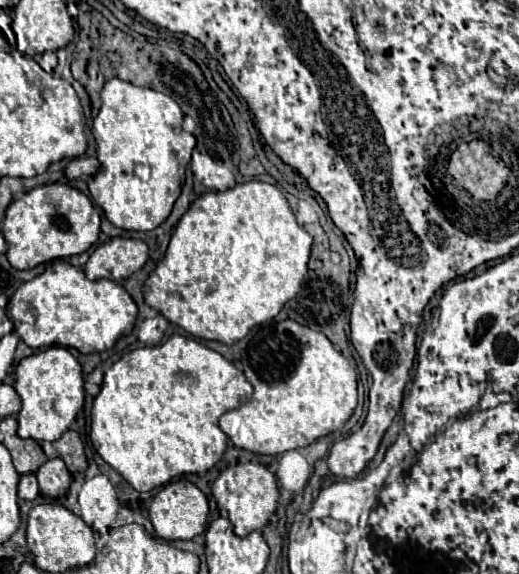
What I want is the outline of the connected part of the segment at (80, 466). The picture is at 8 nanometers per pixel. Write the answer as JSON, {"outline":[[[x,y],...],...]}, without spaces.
{"outline":[[[67,430],[53,446],[55,446],[59,458],[63,458],[63,462],[67,464],[71,474],[87,470],[87,458],[83,452],[83,442],[81,442],[77,432]]]}

